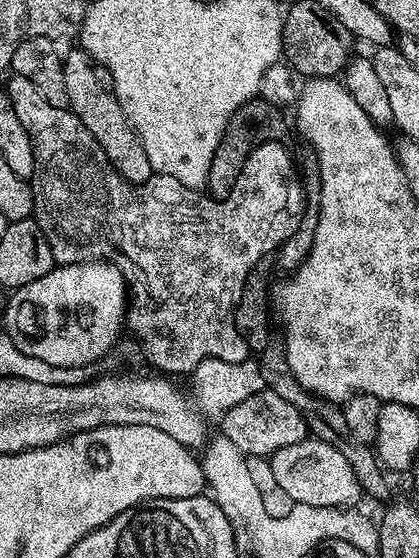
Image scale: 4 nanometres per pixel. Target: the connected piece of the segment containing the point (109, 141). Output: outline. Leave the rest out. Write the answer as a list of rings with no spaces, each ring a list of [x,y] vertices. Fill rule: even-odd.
[[[75,49],[66,51],[62,60],[64,69],[64,86],[68,88],[68,101],[70,112],[79,119],[96,137],[96,145],[104,149],[104,157],[124,177],[128,183],[144,184],[153,177],[156,172],[152,169],[152,161],[148,161],[148,153],[144,153],[144,145],[140,137],[132,129],[124,109],[114,92],[112,73],[96,57],[92,57],[87,51]]]

